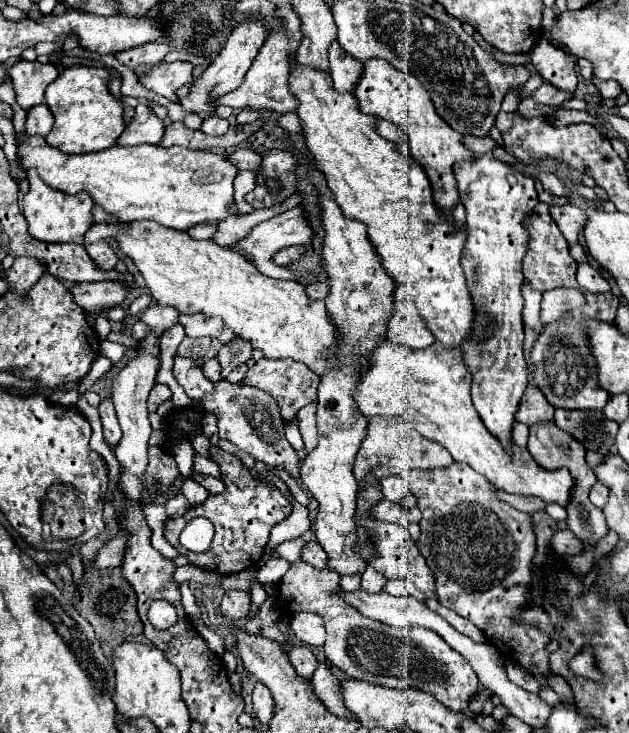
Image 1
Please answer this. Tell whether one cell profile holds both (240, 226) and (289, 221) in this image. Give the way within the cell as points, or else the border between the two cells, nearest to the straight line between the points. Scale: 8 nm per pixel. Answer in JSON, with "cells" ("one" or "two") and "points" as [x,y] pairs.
{"cells":"two","points":[[235,247],[235,243],[243,239],[247,233],[250,233],[255,225],[272,219],[289,209],[293,209],[293,207],[300,206]]}

